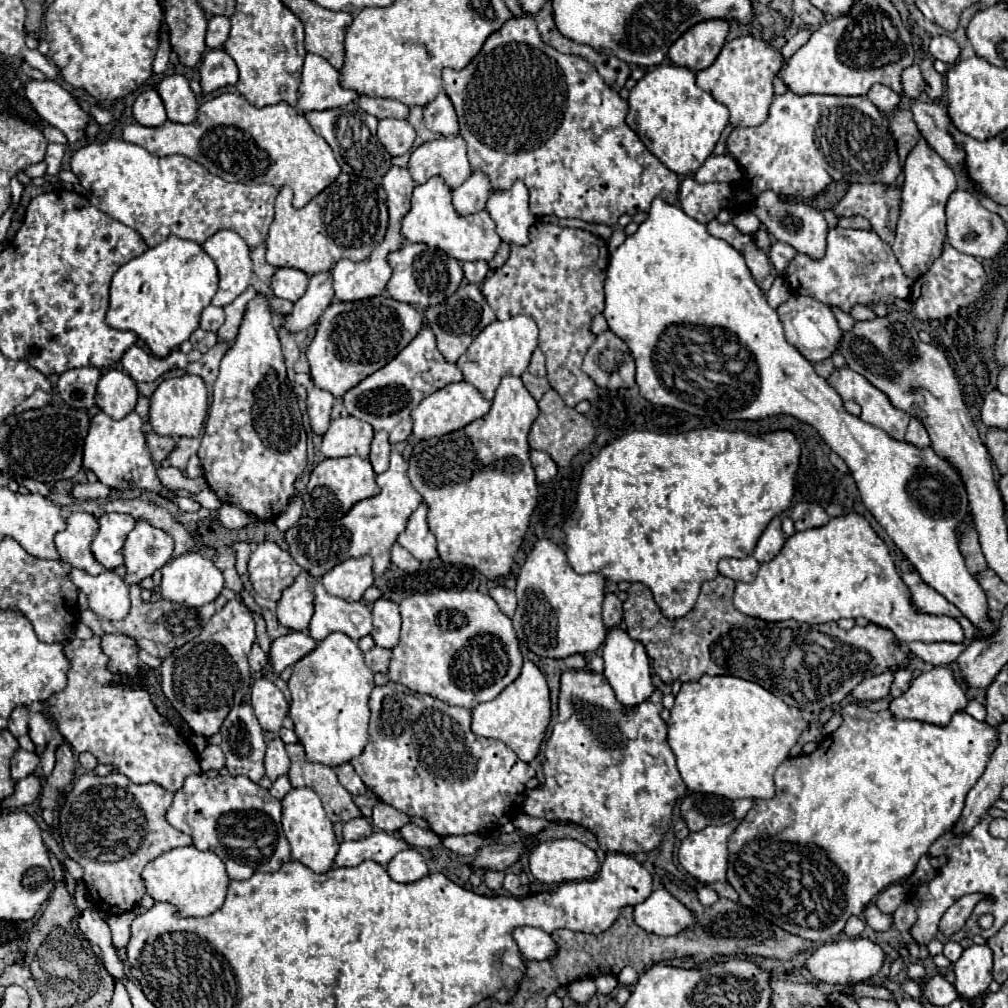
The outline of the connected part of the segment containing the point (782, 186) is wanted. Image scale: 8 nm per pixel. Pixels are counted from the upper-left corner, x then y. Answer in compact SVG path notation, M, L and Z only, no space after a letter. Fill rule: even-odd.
M785 92L777 96L769 106L769 116L761 126L755 128L735 128L727 138L727 156L731 156L743 168L743 180L739 184L697 184L693 178L683 178L679 190L679 202L685 214L697 218L697 222L707 224L717 218L721 210L729 210L731 214L741 214L753 210L755 196L773 190L779 196L787 198L811 198L827 188L827 184L845 180L853 182L879 182L883 186L897 186L901 164L897 156L895 138L887 126L885 116L877 110L877 106L867 96L797 96L793 92Z

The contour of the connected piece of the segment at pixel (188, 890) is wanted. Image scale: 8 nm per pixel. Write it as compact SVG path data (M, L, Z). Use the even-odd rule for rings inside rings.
M185 846L185 848L173 848L165 852L163 856L151 860L143 872L141 878L145 882L147 894L155 902L169 902L175 906L177 916L209 916L217 908L223 906L227 886L229 886L229 876L225 872L225 864L221 858L213 852L201 852L195 846Z

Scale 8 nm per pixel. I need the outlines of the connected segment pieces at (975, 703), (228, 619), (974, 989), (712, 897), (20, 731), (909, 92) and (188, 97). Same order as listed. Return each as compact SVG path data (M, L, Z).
M969 700L967 706L965 706L965 712L971 714L973 718L977 718L977 720L985 718L985 706L979 700Z
M231 600L207 622L199 636L163 658L159 668L163 694L195 734L203 734L207 738L217 734L229 710L243 702L249 694L251 674L247 654L253 642L255 622L251 612L243 604Z
M973 944L963 950L953 972L957 976L955 988L965 998L971 1000L987 990L991 984L993 970L993 952L987 944Z
M703 886L703 888L699 888L699 902L701 902L703 906L711 906L711 904L715 904L717 898L719 898L719 896L717 896L717 892L715 892L711 886Z
M17 706L11 712L11 718L9 718L9 732L15 738L25 736L27 734L27 720L29 720L29 708L27 706Z
M913 64L913 66L909 66L907 70L903 70L903 74L901 74L901 84L903 84L901 96L907 98L907 100L917 100L917 98L923 94L923 90L925 90L925 80L923 80L923 76L921 76L919 66Z
M173 74L173 76L165 76L159 86L157 92L165 104L167 110L167 118L171 122L179 122L179 124L191 124L197 120L197 98L193 94L193 90L189 88L189 80L181 74Z

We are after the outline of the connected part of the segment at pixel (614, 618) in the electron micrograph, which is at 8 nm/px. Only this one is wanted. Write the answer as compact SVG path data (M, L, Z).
M607 592L605 600L603 600L603 622L605 622L605 626L607 628L619 626L621 618L623 618L623 604L621 604L621 600L617 598L617 594Z

